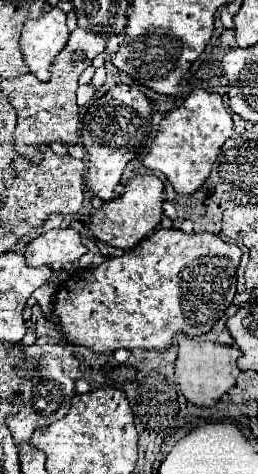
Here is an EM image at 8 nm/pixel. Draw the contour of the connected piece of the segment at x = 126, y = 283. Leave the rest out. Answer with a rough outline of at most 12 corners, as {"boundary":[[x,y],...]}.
{"boundary":[[158,229],[56,293],[66,343],[168,349],[236,293],[242,249]]}

